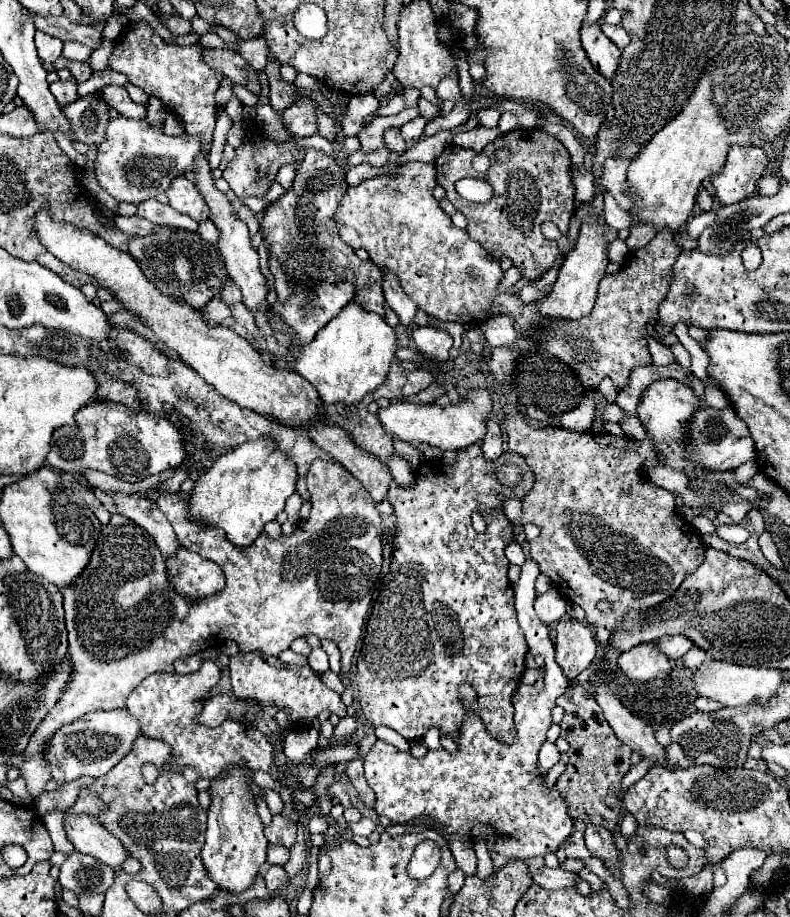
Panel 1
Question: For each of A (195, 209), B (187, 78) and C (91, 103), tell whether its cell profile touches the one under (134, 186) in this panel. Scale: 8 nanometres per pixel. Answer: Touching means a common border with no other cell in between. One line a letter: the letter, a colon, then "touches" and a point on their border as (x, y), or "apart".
A: touches (172, 180)
B: touches (199, 136)
C: touches (105, 132)

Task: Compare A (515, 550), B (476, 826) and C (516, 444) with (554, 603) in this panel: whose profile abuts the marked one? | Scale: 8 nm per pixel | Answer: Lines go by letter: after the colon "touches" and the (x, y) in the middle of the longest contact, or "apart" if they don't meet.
A: apart
B: touches (538, 616)
C: touches (560, 592)

